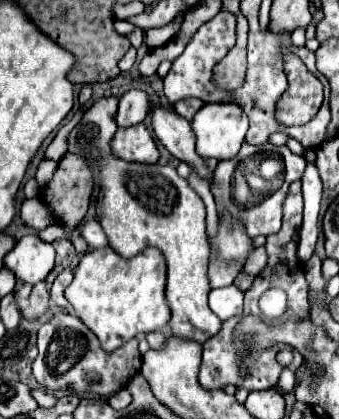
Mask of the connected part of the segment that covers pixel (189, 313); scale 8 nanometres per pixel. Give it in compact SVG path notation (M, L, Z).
M101 98L97 100L79 120L79 124L69 134L69 144L81 150L83 154L91 154L99 160L99 186L101 186L101 216L99 224L103 226L109 246L123 258L131 258L139 254L147 246L155 246L163 252L167 260L167 302L171 306L171 334L179 338L189 338L195 342L207 342L215 336L221 328L219 316L209 308L207 294L209 294L209 280L207 280L207 262L209 262L209 242L205 234L205 204L199 194L189 186L185 178L177 174L171 164L135 164L119 160L111 152L111 138L117 132L117 98Z

